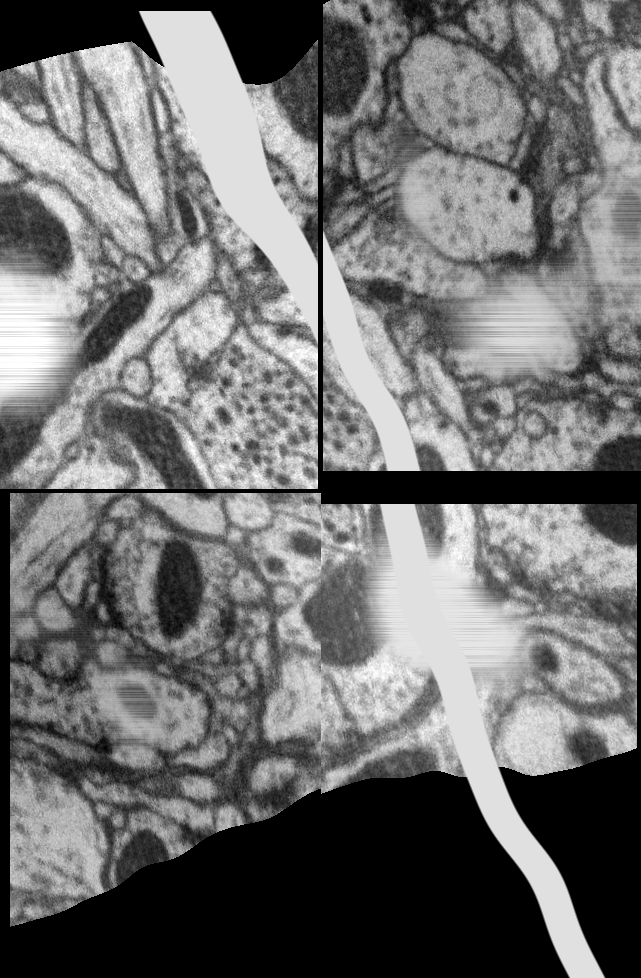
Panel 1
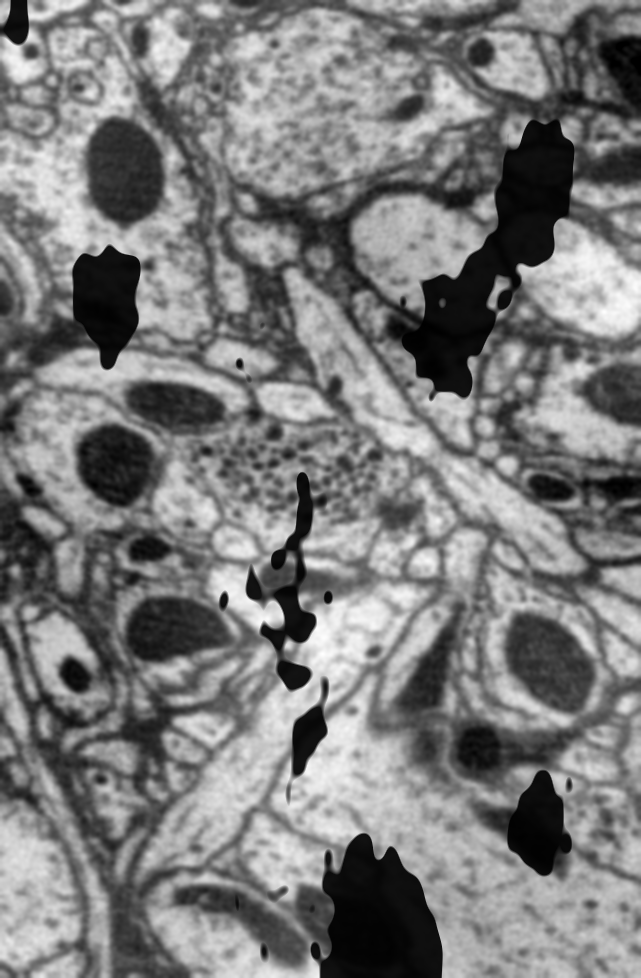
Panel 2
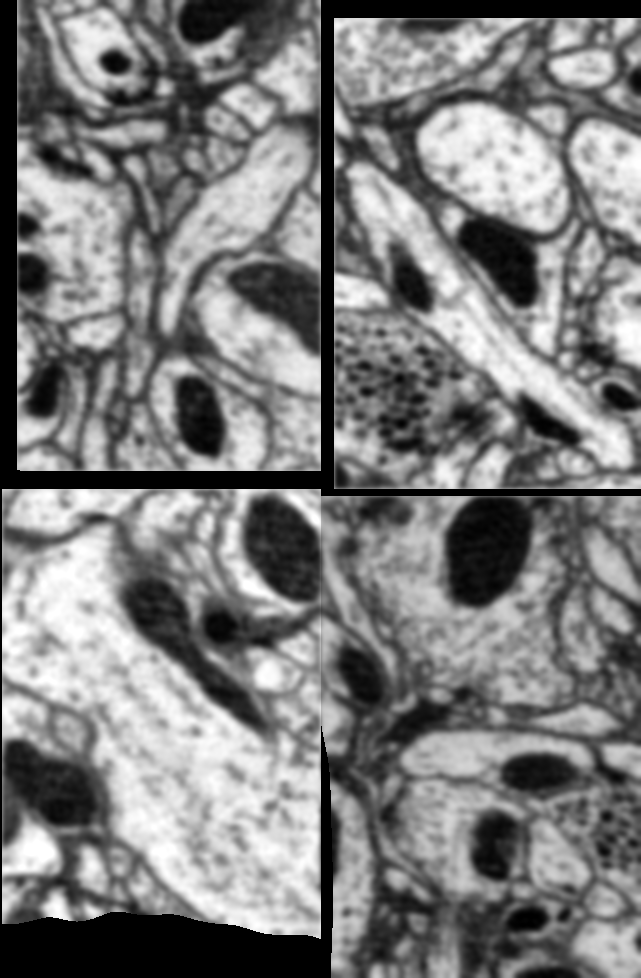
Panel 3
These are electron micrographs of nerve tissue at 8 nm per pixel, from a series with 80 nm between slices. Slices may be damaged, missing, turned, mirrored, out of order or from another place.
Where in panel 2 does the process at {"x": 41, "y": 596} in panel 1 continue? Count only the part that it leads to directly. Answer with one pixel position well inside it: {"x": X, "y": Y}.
{"x": 176, "y": 746}

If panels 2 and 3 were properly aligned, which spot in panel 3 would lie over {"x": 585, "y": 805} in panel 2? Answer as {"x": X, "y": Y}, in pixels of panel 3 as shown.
{"x": 307, "y": 695}

